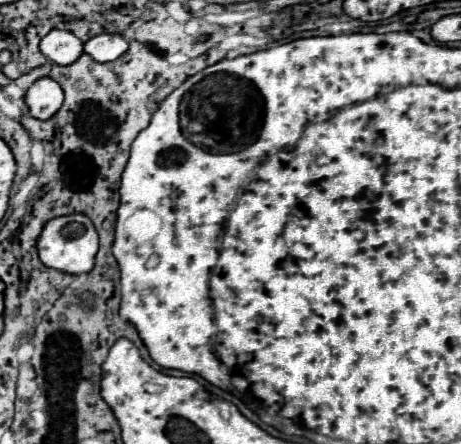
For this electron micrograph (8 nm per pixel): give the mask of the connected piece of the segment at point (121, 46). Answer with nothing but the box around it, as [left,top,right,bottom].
[85,34,129,62]

